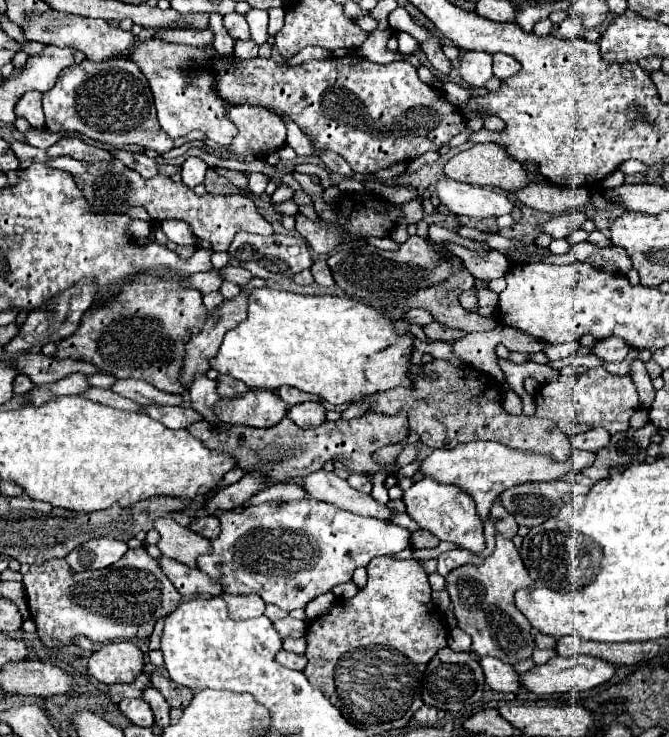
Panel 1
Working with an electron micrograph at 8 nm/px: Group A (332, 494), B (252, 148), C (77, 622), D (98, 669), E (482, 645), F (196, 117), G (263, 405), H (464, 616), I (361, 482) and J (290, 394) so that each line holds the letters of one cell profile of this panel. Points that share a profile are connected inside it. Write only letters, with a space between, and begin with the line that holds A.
A
B
C
D
E H
F
G
I
J

